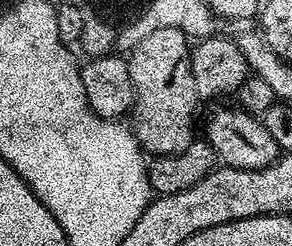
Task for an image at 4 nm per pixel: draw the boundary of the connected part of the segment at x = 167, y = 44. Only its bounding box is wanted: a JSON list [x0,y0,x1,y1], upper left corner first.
[128,27,200,156]

